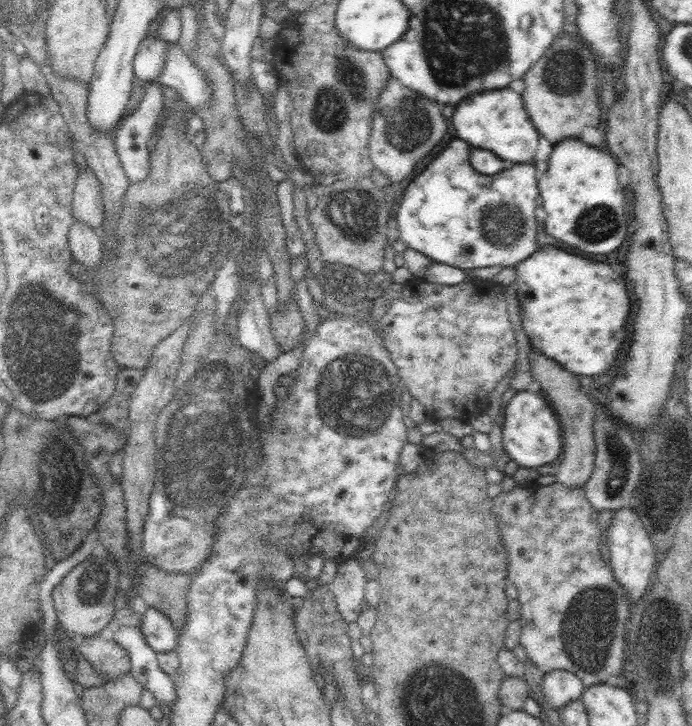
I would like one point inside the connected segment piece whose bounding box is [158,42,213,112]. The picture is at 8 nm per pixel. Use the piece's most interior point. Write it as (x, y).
(180, 72)

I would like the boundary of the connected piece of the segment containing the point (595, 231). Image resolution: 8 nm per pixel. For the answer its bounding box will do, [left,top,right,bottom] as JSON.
[538,138,632,254]

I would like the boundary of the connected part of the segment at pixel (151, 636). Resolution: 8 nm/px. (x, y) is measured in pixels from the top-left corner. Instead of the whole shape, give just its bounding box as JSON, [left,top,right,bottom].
[141,608,179,652]

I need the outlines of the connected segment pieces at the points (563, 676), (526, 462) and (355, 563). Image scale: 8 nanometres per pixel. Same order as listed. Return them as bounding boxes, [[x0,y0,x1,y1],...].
[[543,670,585,710],[503,391,563,467],[330,558,367,623]]

